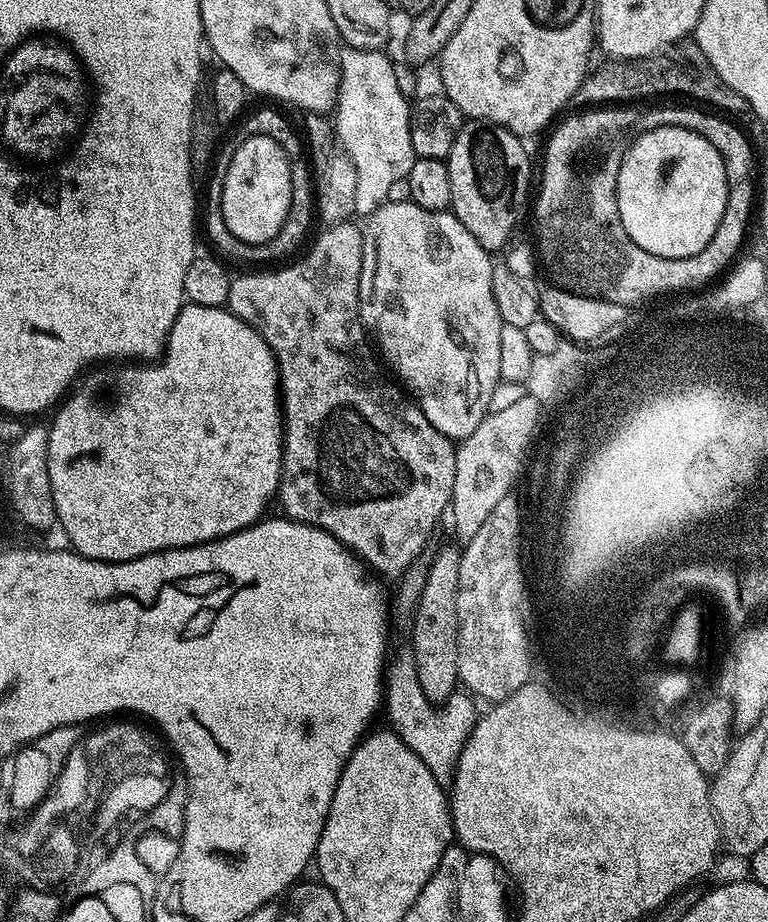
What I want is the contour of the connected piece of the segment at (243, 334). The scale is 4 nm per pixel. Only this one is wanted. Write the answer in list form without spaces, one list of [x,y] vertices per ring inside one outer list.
[[[191,302],[185,303],[170,330],[168,341],[164,343],[164,351],[159,359],[155,362],[129,364],[108,362],[103,366],[93,367],[83,373],[82,379],[75,385],[75,392],[76,396],[69,395],[55,409],[56,417],[48,428],[48,464],[59,527],[64,527],[64,532],[72,543],[69,545],[86,559],[123,562],[155,552],[168,552],[171,548],[192,548],[195,544],[208,544],[211,540],[221,540],[223,536],[240,532],[243,528],[257,523],[265,515],[264,507],[271,500],[273,503],[280,486],[280,467],[284,461],[280,372],[276,368],[276,359],[267,342],[256,333],[256,329],[242,322],[228,311],[227,307],[207,308]]]

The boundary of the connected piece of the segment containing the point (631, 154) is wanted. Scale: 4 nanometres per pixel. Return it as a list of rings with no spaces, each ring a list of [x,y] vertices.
[[[685,128],[641,131],[629,143],[617,176],[616,196],[630,238],[662,258],[690,258],[714,238],[726,210],[726,166],[706,138]]]

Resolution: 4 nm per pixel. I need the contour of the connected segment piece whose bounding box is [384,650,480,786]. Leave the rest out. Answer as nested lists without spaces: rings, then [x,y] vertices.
[[[404,650],[393,662],[391,659],[385,669],[384,714],[388,716],[387,723],[392,731],[422,759],[435,780],[442,786],[449,785],[461,750],[480,716],[475,702],[462,692],[452,693],[440,705],[426,698],[425,691],[418,682],[412,653]]]

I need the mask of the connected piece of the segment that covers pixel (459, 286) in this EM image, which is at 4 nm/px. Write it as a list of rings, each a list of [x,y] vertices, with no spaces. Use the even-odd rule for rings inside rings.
[[[386,202],[379,210],[373,212],[371,216],[367,217],[365,224],[368,225],[363,225],[362,228],[364,245],[362,246],[362,274],[360,275],[360,321],[364,323],[365,329],[370,333],[375,347],[379,351],[380,348],[384,351],[385,358],[392,363],[393,370],[400,375],[398,377],[399,383],[418,401],[420,409],[424,411],[430,422],[430,426],[434,426],[434,430],[438,430],[449,440],[461,442],[473,434],[484,416],[489,414],[490,396],[494,392],[496,384],[502,380],[499,370],[499,346],[505,323],[501,320],[498,306],[494,302],[494,290],[492,289],[494,260],[490,253],[480,245],[478,238],[474,238],[474,234],[470,234],[470,230],[466,230],[466,226],[462,226],[460,219],[451,211],[431,212],[430,210],[422,210],[411,202],[392,203]]]

